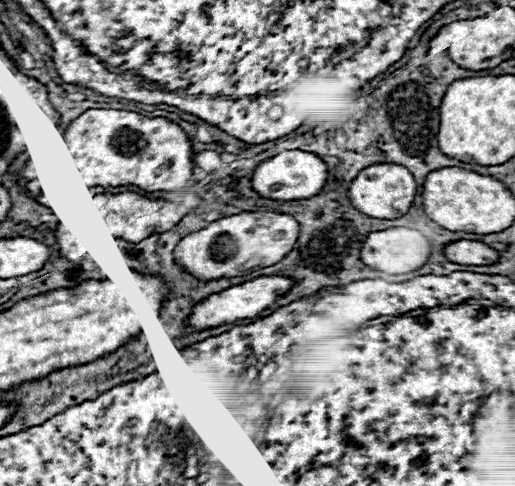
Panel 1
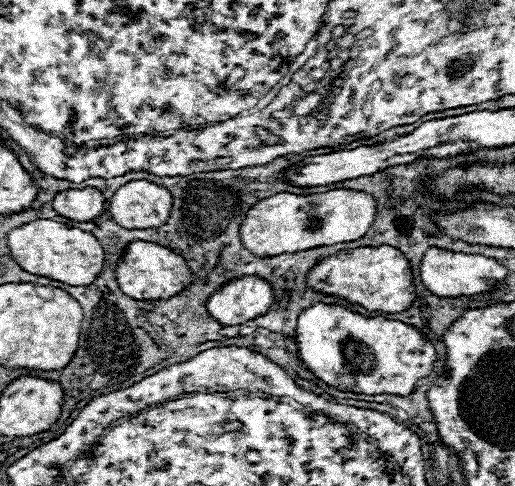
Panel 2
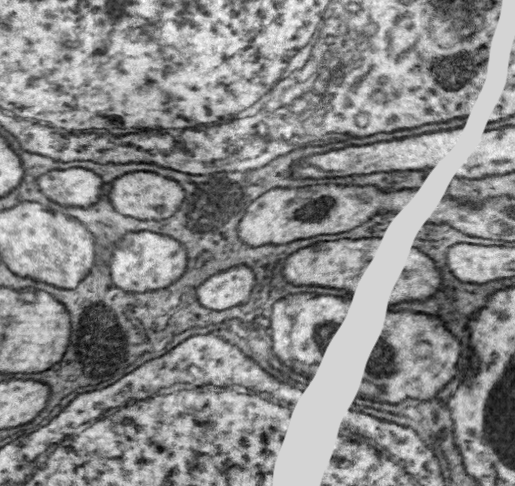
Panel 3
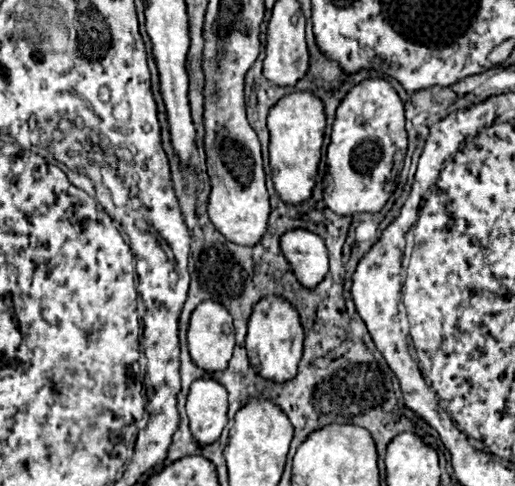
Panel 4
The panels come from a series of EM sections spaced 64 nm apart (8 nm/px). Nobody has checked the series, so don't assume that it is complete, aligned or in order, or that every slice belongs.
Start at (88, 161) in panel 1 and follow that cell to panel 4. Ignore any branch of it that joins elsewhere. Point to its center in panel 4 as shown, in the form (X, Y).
(368, 147)

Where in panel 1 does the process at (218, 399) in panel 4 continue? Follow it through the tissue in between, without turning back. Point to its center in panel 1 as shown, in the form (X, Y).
(470, 252)

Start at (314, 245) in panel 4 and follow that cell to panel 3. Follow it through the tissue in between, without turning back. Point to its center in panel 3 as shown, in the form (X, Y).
(236, 285)

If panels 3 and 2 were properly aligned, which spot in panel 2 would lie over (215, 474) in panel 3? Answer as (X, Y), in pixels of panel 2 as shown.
(238, 477)

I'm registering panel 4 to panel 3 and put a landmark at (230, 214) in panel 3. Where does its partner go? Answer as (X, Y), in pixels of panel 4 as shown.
(232, 258)

